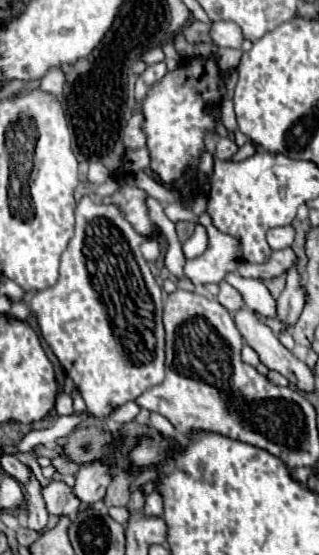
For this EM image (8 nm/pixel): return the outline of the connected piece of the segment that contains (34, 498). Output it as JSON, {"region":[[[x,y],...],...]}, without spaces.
{"region":[[[31,478],[31,482],[25,486],[27,490],[27,502],[25,502],[25,508],[27,508],[27,528],[29,530],[35,530],[35,532],[43,532],[47,528],[47,510],[45,510],[45,504],[43,504],[43,498],[41,498],[41,484]]]}

